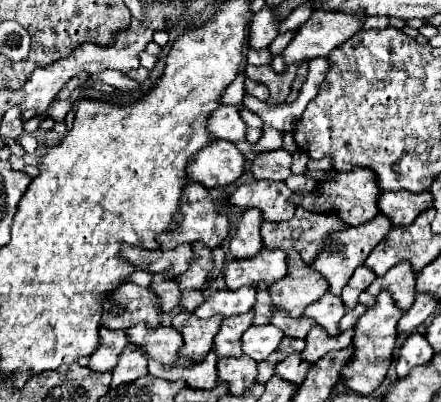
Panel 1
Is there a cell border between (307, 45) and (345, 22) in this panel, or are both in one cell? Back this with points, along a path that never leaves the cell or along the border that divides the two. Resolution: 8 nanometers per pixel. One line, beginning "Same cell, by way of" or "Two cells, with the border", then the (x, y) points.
Same cell, by way of (307, 44)

